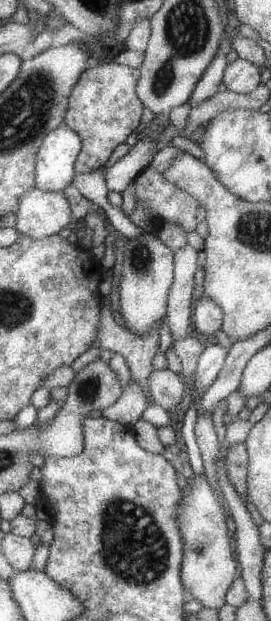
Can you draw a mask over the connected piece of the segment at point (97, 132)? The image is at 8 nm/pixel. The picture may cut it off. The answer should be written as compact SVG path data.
M100 63L89 66L79 75L78 82L72 86L67 97L67 111L63 124L72 128L82 140L82 149L75 161L75 173L85 174L106 163L112 149L128 137L138 127L138 119L142 113L140 99L136 95L139 69L116 64Z

